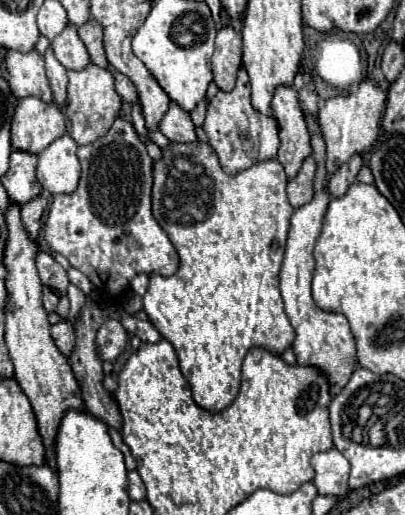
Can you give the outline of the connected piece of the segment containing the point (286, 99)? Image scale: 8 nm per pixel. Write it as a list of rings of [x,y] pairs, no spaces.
[[[277,86],[271,100],[273,116],[279,122],[279,162],[283,164],[289,178],[293,178],[303,160],[311,154],[309,130],[303,118],[303,110],[299,106],[297,90],[293,86]]]

